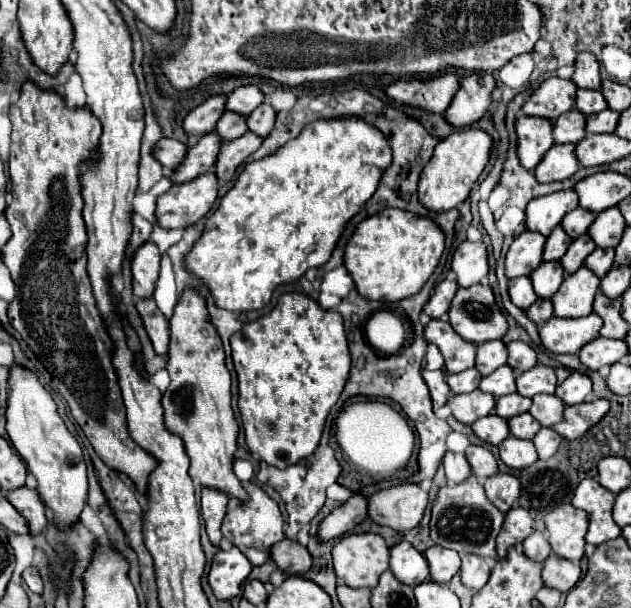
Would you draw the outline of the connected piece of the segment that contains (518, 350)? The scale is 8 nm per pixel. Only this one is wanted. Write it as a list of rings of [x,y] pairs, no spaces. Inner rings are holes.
[[[509,342],[507,352],[509,352],[507,366],[511,366],[515,374],[521,374],[521,372],[525,372],[537,364],[537,354],[525,342]]]

